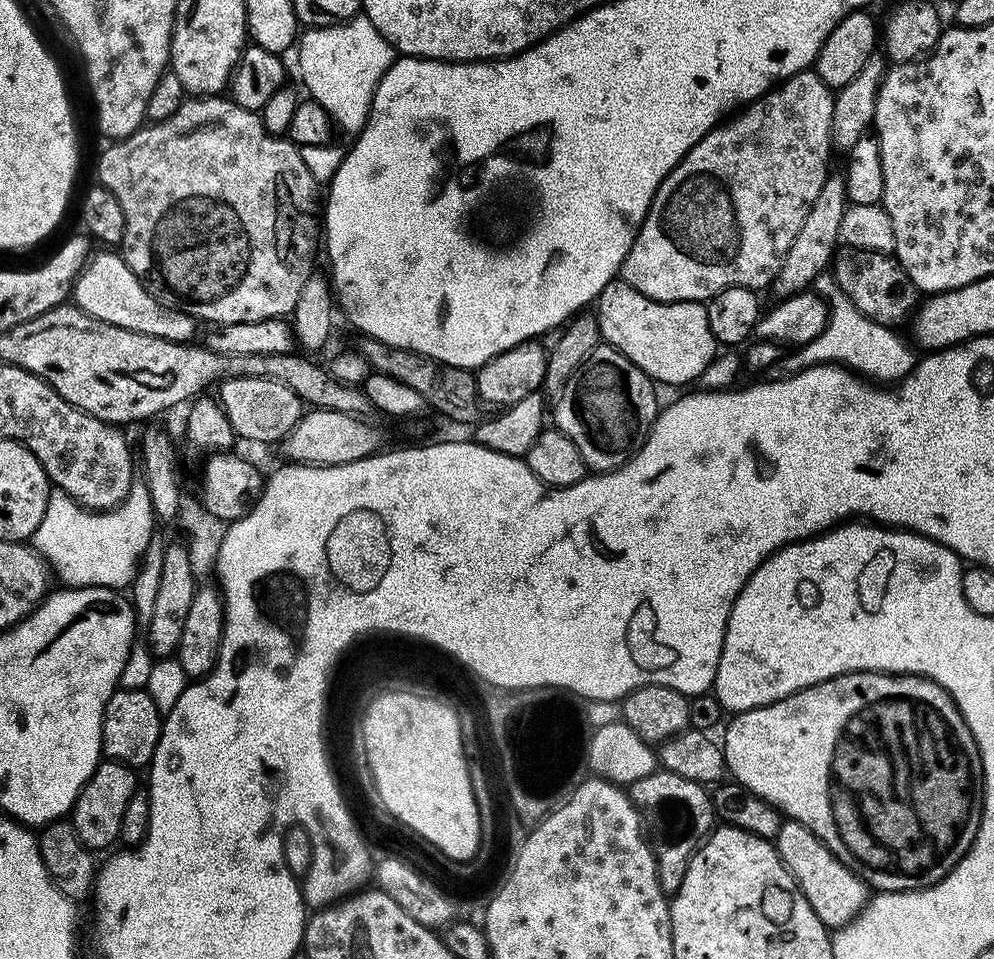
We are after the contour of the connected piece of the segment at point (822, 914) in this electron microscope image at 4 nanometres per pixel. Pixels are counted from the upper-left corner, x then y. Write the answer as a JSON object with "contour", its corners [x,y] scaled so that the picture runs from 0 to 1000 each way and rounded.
{"contour":[[[790,854],[779,879],[786,899],[793,904],[805,931],[811,936],[811,941],[815,941],[819,953],[823,953],[830,968],[850,968],[869,948],[875,937],[875,930],[869,919],[860,909],[856,909],[807,857]]]}

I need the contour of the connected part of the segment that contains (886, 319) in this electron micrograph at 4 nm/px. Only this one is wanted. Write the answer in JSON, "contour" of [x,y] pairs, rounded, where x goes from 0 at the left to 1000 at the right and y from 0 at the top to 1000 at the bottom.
{"contour":[[[849,257],[837,268],[835,287],[843,303],[852,309],[862,323],[889,342],[901,344],[904,338],[912,339],[924,320],[920,294],[915,294],[915,286],[907,282],[900,266]]]}

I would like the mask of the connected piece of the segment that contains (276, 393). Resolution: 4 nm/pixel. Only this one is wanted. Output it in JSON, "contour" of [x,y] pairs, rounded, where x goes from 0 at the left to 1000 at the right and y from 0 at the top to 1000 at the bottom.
{"contour":[[[230,392],[220,397],[219,416],[225,423],[225,431],[231,444],[237,449],[242,460],[255,459],[258,463],[281,464],[294,449],[306,433],[306,418],[292,407],[292,403],[284,403],[284,398],[264,394],[263,392]]]}

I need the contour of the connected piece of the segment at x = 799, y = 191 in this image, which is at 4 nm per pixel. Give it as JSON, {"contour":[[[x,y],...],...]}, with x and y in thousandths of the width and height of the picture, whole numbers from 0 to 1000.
{"contour":[[[810,73],[786,83],[774,96],[758,104],[747,115],[741,116],[735,123],[720,130],[686,164],[676,180],[664,192],[656,214],[652,216],[650,227],[640,242],[638,252],[628,270],[626,291],[638,302],[650,307],[656,313],[668,313],[679,317],[681,313],[699,313],[711,315],[718,307],[734,298],[746,298],[758,302],[772,301],[778,290],[783,286],[787,273],[791,269],[791,261],[799,257],[799,248],[803,248],[803,240],[807,240],[807,231],[811,231],[811,223],[815,223],[815,215],[819,215],[819,206],[823,206],[823,198],[827,198],[827,190],[835,182],[833,175],[833,157],[838,157],[837,124],[839,123],[839,106],[841,101],[838,93],[819,73]]]}

